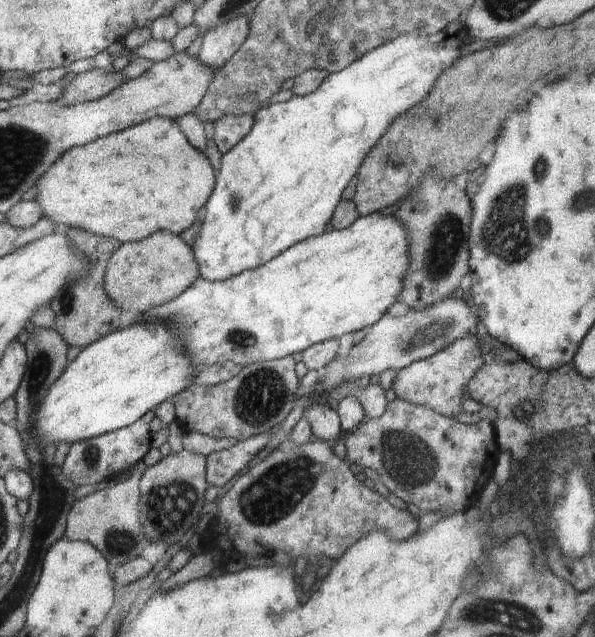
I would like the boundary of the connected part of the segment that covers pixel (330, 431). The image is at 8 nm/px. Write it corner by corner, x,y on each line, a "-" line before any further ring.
312,403
304,410
312,426
312,432
320,440
327,440
328,443
336,442
343,436
340,430
340,419
335,409
326,403

